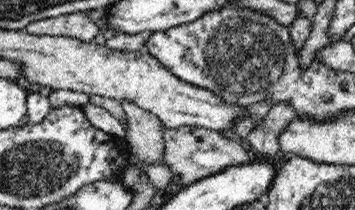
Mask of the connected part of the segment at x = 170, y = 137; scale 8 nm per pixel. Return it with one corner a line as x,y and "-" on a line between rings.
200,127
163,128
163,130
165,139
163,163
170,167
171,180
177,184
190,185
205,177
223,172
226,168
241,166
254,159
252,152
241,146
240,139
224,132

